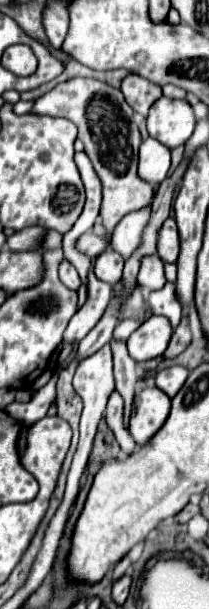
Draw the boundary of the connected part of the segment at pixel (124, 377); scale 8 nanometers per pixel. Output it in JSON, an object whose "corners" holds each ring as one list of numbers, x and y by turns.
{"corners":[[110,341,110,347,112,347,112,355,114,355,116,391,124,399,124,411,126,411,124,421,128,421,134,391,136,391,136,363,130,361,130,355,126,353,126,341]]}

